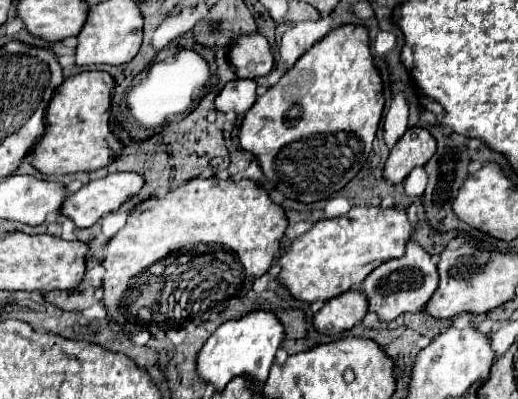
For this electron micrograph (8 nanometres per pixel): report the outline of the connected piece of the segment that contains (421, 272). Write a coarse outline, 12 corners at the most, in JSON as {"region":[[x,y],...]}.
{"region":[[409,241],[365,277],[369,311],[389,323],[423,309],[439,275]]}

